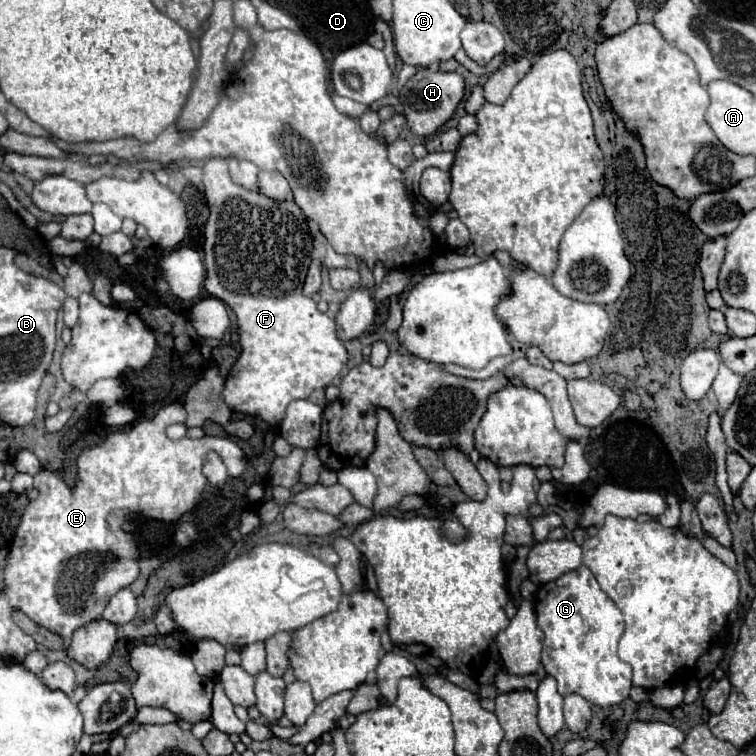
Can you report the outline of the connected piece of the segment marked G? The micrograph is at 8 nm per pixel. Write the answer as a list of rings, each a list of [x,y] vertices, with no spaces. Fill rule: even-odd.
[[[580,566],[554,582],[542,584],[534,600],[538,626],[544,630],[542,664],[558,682],[558,692],[580,694],[596,706],[616,706],[628,698],[632,668],[618,658],[624,618],[618,606],[600,590],[594,574]]]

